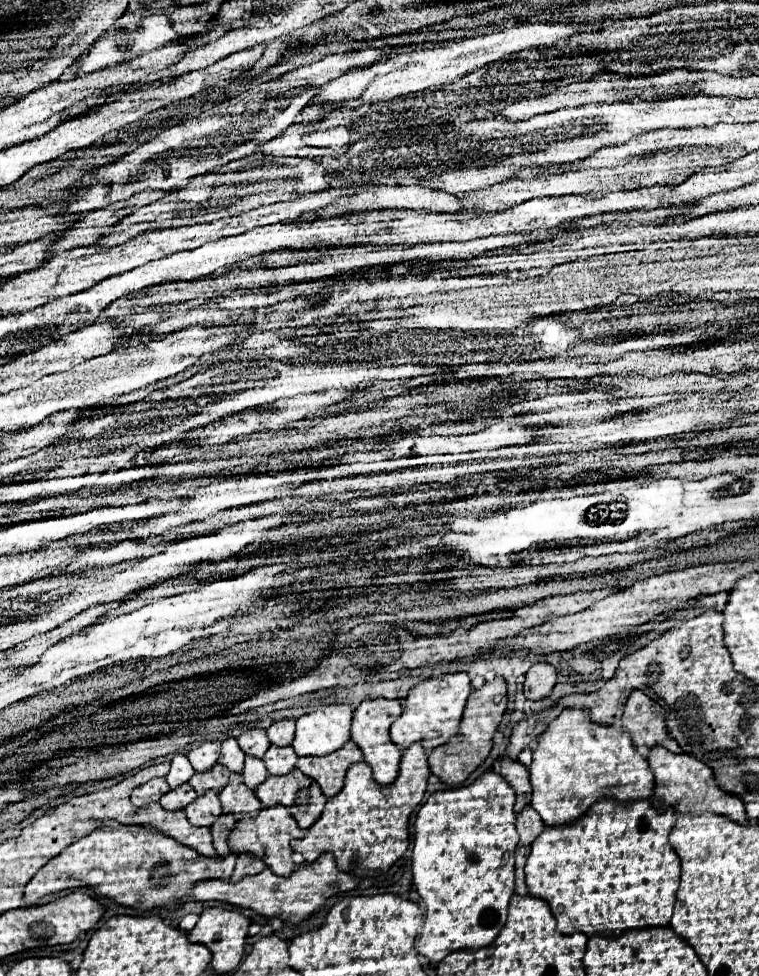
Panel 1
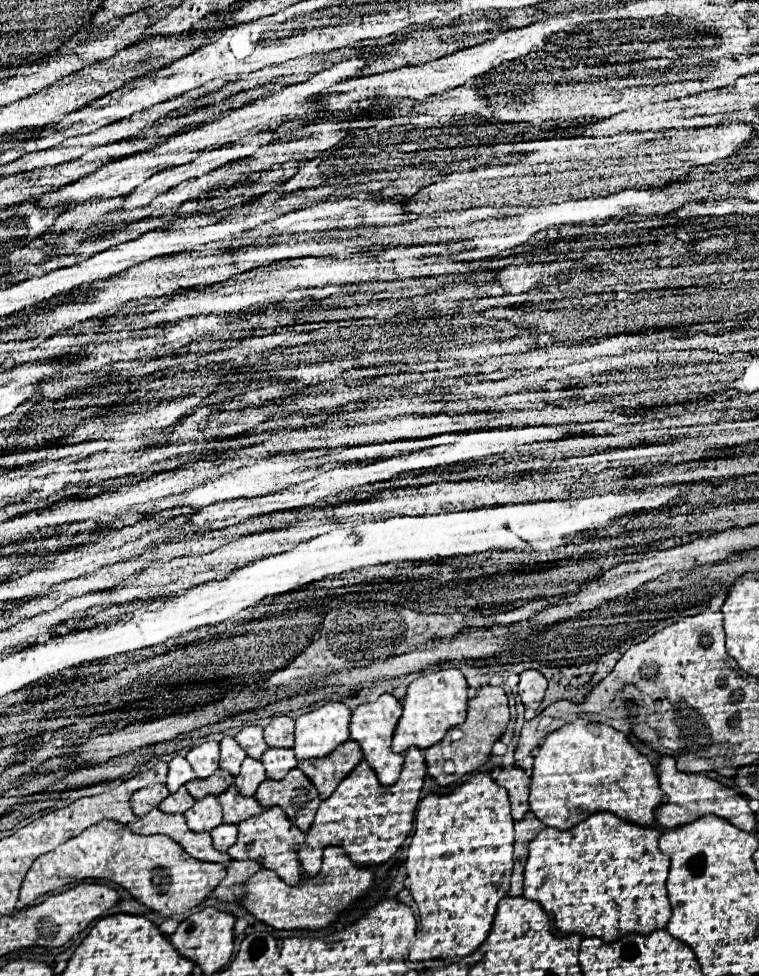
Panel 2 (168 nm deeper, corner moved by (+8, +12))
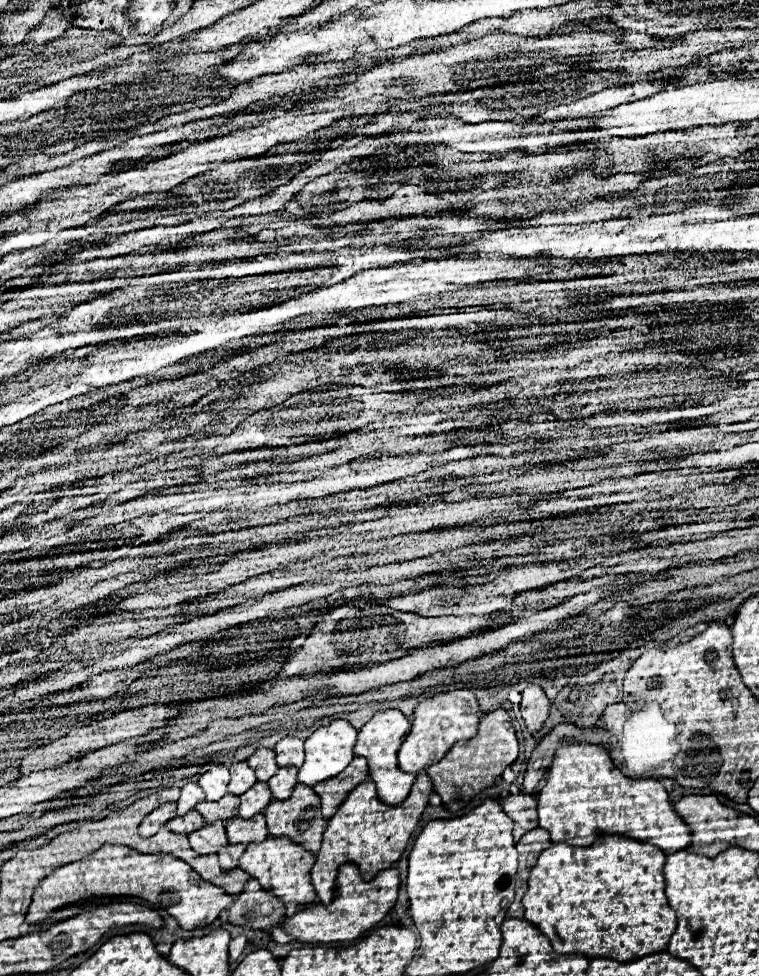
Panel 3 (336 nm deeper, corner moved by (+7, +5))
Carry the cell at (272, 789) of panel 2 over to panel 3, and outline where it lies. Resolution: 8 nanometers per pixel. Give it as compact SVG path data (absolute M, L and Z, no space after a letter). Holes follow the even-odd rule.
M303 784L295 786L291 800L285 800L285 802L275 800L267 806L265 818L267 818L267 828L269 828L271 836L285 836L285 838L293 840L295 844L301 844L305 850L309 850L313 854L319 852L323 832L327 828L327 820L321 816L321 800L313 792L313 788L307 788Z

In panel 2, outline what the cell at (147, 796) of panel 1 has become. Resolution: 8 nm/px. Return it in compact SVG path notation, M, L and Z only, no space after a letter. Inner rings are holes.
M154 783L154 785L142 787L142 789L138 789L138 791L132 793L132 799L130 799L132 811L136 815L144 815L152 807L156 807L164 797L168 797L168 789L162 783Z

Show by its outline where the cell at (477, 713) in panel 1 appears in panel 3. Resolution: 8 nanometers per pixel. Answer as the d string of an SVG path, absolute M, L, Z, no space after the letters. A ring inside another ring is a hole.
M497 708L495 712L481 716L477 736L467 740L465 746L451 748L451 752L447 752L447 756L439 764L427 768L427 774L431 776L433 788L441 796L443 806L455 814L461 812L463 806L469 804L485 788L493 786L495 780L503 774L503 770L517 760L517 756L519 756L519 744L511 718L507 710Z

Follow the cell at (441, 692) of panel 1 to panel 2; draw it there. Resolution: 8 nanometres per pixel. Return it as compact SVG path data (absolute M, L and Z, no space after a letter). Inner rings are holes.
M440 669L418 677L408 685L404 699L400 701L404 713L394 729L392 749L396 753L404 753L410 745L426 749L438 743L448 729L460 725L466 719L466 701L468 701L468 683L460 669Z

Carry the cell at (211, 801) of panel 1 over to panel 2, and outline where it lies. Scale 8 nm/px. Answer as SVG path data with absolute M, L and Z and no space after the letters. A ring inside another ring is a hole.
M214 795L196 799L196 803L184 813L188 827L192 831L210 831L214 825L222 823L222 809Z

